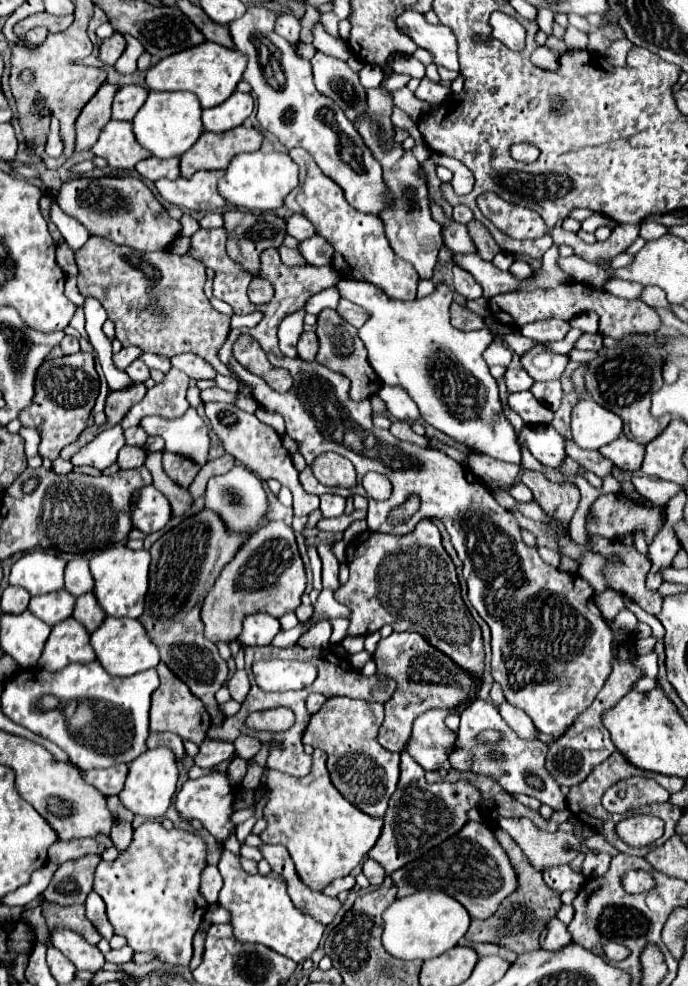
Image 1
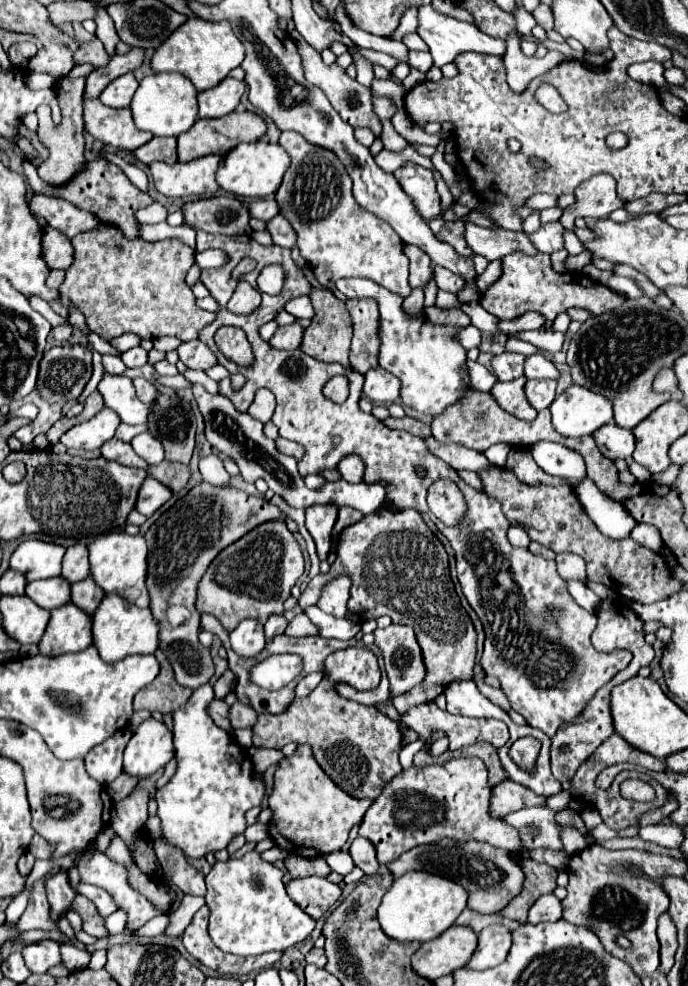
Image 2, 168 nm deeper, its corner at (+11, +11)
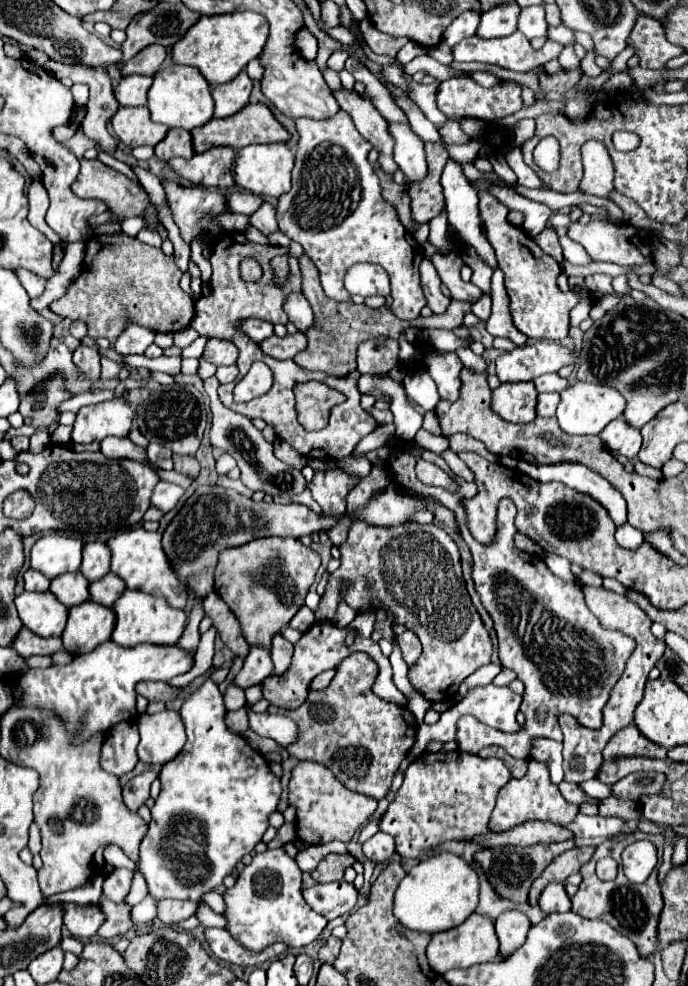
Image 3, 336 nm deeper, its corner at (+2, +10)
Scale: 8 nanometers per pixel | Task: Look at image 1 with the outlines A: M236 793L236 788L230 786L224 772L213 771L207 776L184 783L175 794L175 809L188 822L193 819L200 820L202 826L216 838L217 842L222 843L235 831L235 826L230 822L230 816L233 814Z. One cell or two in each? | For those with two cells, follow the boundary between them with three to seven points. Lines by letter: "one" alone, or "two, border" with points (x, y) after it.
A: one

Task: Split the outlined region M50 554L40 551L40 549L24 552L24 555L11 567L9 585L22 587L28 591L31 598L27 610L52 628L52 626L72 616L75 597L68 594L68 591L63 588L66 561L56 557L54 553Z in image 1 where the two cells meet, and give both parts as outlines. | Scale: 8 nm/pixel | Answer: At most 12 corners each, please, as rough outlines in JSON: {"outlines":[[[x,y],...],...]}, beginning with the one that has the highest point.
{"outlines":[[[40,549],[11,567],[31,597],[61,591],[66,561]],[[61,591],[31,597],[27,610],[52,628],[71,617],[75,597]]]}

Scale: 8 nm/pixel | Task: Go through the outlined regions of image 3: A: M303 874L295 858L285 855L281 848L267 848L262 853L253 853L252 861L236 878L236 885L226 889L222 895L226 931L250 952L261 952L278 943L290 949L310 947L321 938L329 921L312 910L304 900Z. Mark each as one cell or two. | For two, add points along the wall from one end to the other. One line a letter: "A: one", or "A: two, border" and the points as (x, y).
A: one

